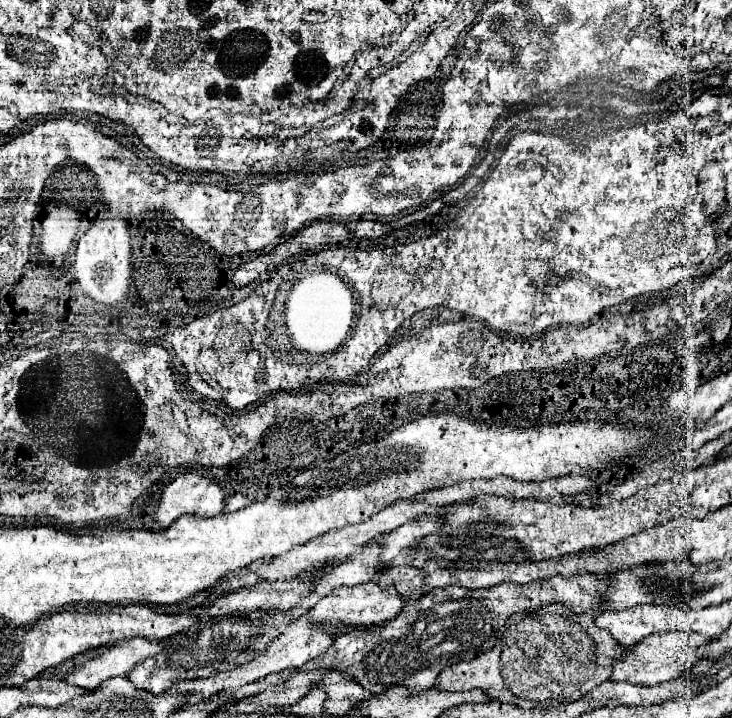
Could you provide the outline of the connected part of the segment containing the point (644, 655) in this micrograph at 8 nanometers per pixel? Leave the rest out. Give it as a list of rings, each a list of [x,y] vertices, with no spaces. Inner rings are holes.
[[[696,632],[650,634],[642,642],[630,646],[626,650],[626,654],[618,662],[614,662],[612,680],[634,682],[634,684],[640,684],[640,686],[654,686],[654,684],[660,684],[660,682],[666,682],[666,680],[674,680],[680,674],[688,672],[692,666],[696,666],[696,662],[704,660],[704,658],[700,658],[700,654],[696,654],[696,650],[700,646],[706,646],[708,642],[712,642],[712,638],[700,636]]]

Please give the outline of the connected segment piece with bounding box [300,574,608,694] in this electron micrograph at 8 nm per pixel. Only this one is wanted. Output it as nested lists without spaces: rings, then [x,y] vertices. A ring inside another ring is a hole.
[[[556,574],[552,578],[536,580],[530,584],[500,582],[492,588],[484,588],[484,590],[468,590],[468,588],[460,588],[460,586],[438,588],[438,590],[424,594],[420,600],[406,604],[396,618],[384,622],[382,626],[376,626],[372,630],[354,628],[354,630],[338,636],[324,654],[320,654],[314,660],[308,660],[304,666],[300,666],[300,670],[302,672],[310,672],[310,670],[318,670],[318,668],[338,670],[342,676],[354,678],[356,682],[360,682],[360,686],[364,686],[364,690],[368,690],[370,694],[378,694],[392,686],[406,686],[408,692],[422,692],[434,684],[434,678],[436,678],[436,674],[440,674],[442,666],[450,666],[452,662],[460,662],[460,660],[472,660],[478,654],[490,650],[494,646],[494,632],[504,626],[506,618],[510,618],[518,612],[522,612],[522,614],[534,612],[540,606],[552,604],[552,602],[568,604],[576,612],[582,612],[588,608],[600,610],[602,594],[606,590],[608,590],[608,580],[598,578],[596,574],[582,574],[582,576],[568,576],[568,578]]]

